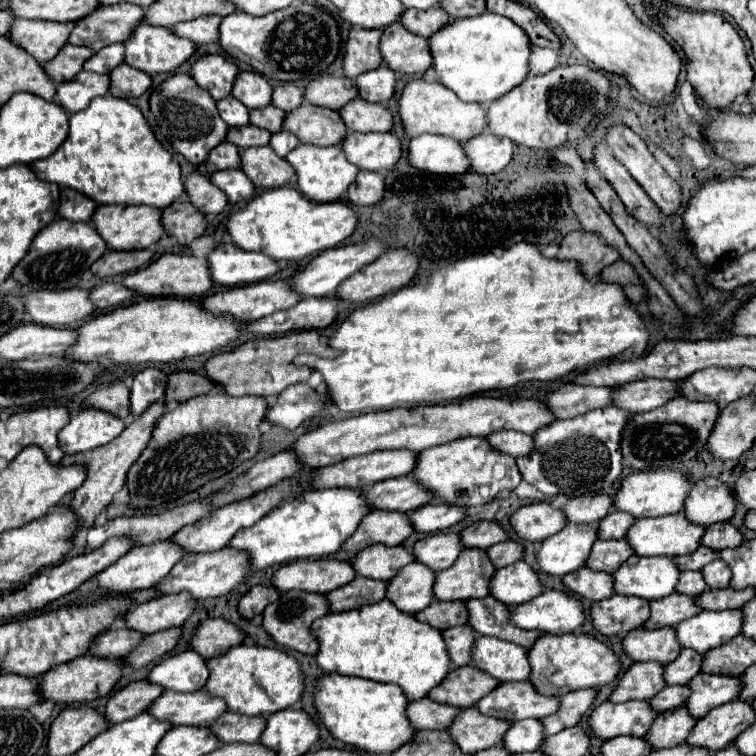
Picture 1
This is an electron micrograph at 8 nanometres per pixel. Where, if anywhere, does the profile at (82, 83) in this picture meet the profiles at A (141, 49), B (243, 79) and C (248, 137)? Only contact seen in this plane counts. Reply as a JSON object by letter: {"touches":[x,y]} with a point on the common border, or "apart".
{"A":"apart","B":"apart","C":"apart"}

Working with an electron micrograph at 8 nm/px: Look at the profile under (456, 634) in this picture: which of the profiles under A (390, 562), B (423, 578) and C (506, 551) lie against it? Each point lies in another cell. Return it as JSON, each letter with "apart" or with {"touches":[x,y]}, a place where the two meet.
{"A":"apart","B":"apart","C":"apart"}

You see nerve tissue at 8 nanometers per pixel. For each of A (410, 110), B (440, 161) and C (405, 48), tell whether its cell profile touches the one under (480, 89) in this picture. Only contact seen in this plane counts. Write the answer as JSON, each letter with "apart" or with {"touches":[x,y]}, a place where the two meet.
{"A":{"touches":[458,96]},"B":"apart","C":{"touches":[431,53]}}

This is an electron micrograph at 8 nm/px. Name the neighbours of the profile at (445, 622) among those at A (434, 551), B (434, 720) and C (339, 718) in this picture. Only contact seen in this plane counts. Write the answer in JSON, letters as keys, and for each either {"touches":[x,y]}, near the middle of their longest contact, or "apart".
{"A":"apart","B":"apart","C":"apart"}

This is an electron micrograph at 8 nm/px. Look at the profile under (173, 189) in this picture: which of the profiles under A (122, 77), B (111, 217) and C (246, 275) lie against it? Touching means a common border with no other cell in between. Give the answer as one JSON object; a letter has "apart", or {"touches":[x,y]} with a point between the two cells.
{"A":{"touches":[118,97]},"B":{"touches":[132,204]},"C":"apart"}

